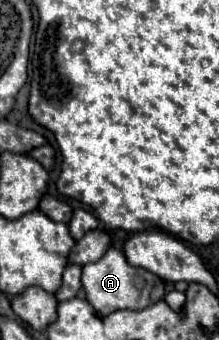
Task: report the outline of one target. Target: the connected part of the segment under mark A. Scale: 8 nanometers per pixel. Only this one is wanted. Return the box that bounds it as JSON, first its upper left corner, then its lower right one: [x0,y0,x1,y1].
[83,247,165,315]

